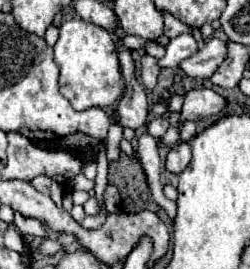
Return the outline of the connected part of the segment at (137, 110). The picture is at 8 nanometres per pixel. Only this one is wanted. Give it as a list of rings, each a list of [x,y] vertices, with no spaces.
[[[120,42],[120,48],[118,48],[118,58],[120,58],[120,64],[122,64],[122,74],[124,74],[124,94],[118,102],[118,116],[120,116],[120,124],[122,126],[128,126],[132,130],[140,128],[146,124],[146,92],[144,88],[138,84],[136,76],[134,76],[134,60],[132,60],[132,54],[130,50],[126,50]]]

